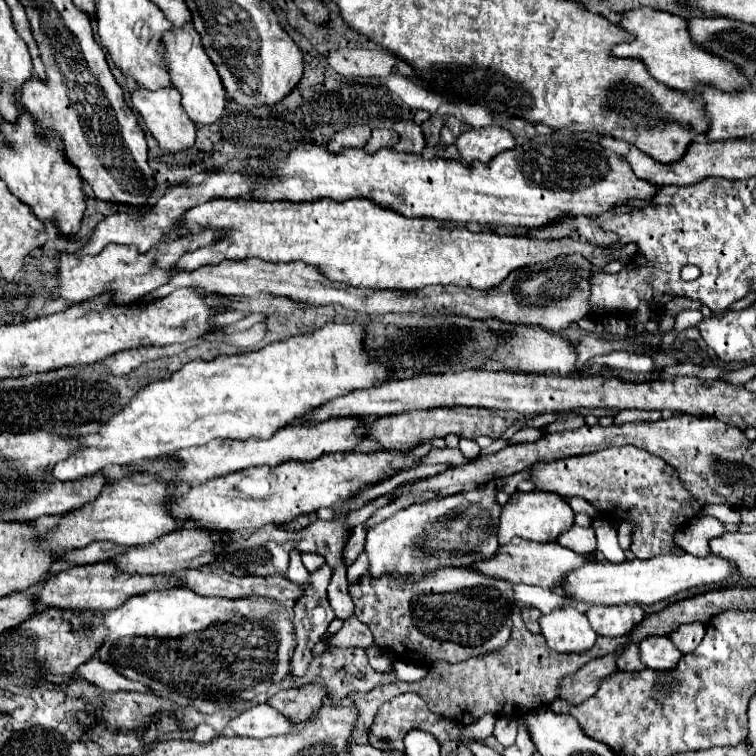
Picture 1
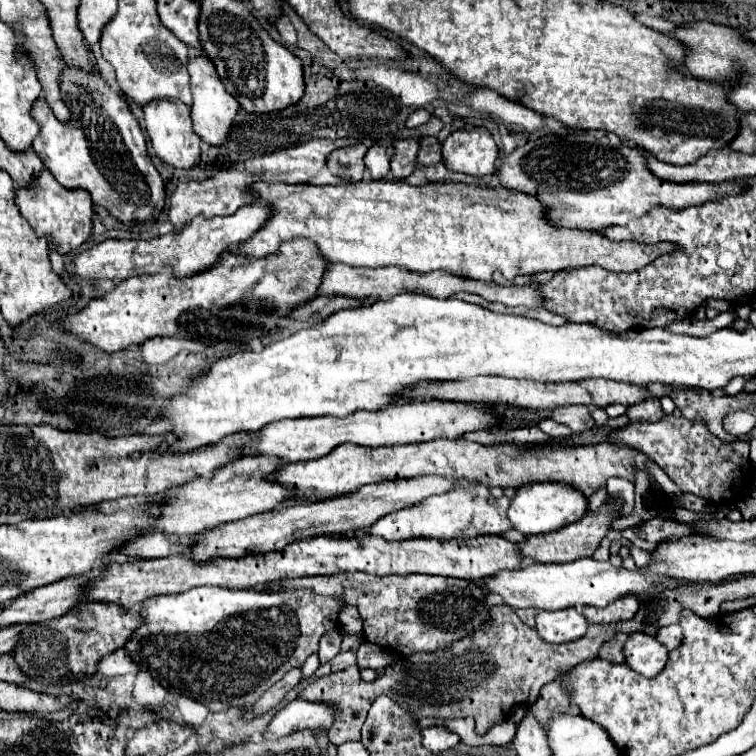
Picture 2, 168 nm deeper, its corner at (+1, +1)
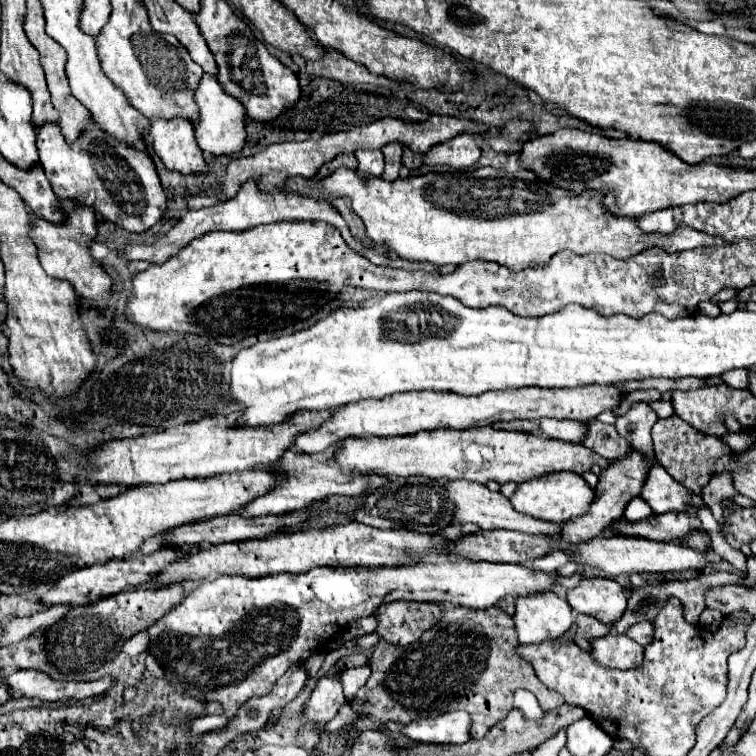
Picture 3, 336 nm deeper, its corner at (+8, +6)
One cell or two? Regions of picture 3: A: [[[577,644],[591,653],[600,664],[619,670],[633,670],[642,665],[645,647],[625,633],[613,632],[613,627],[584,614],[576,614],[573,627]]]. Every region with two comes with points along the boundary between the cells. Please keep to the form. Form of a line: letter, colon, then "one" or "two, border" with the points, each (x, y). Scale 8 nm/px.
A: two, border (612, 632), (596, 637), (590, 643), (591, 652)

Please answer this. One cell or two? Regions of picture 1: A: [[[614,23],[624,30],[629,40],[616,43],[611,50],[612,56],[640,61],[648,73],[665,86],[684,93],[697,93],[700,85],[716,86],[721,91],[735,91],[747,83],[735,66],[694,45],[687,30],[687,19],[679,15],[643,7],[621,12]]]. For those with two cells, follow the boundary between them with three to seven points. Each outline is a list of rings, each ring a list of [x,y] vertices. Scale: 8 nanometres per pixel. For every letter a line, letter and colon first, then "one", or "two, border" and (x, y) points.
A: one

